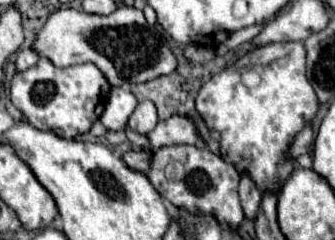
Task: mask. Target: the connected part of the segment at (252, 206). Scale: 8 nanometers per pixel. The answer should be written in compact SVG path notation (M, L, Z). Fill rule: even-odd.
M241 172L241 182L239 182L239 198L241 198L241 206L247 218L255 220L255 214L259 210L259 202L261 202L261 192L257 188L257 184L247 176L247 172Z

